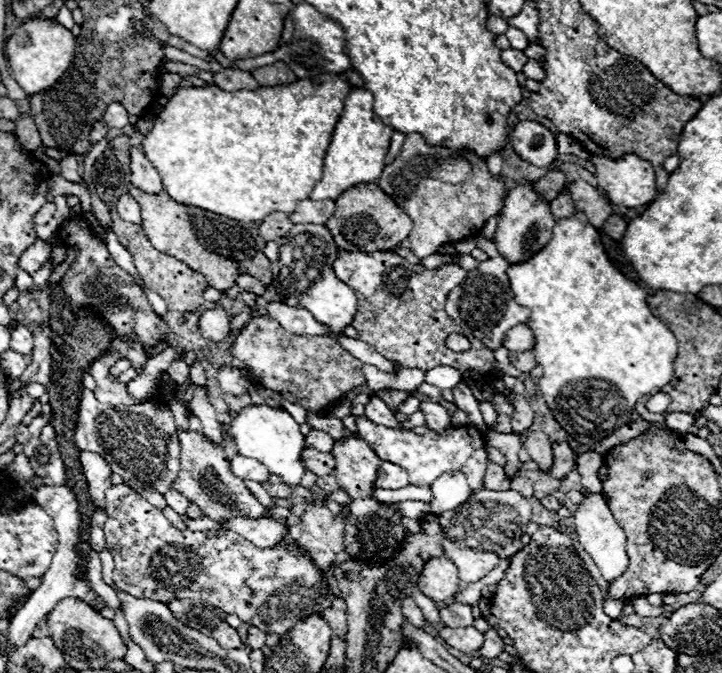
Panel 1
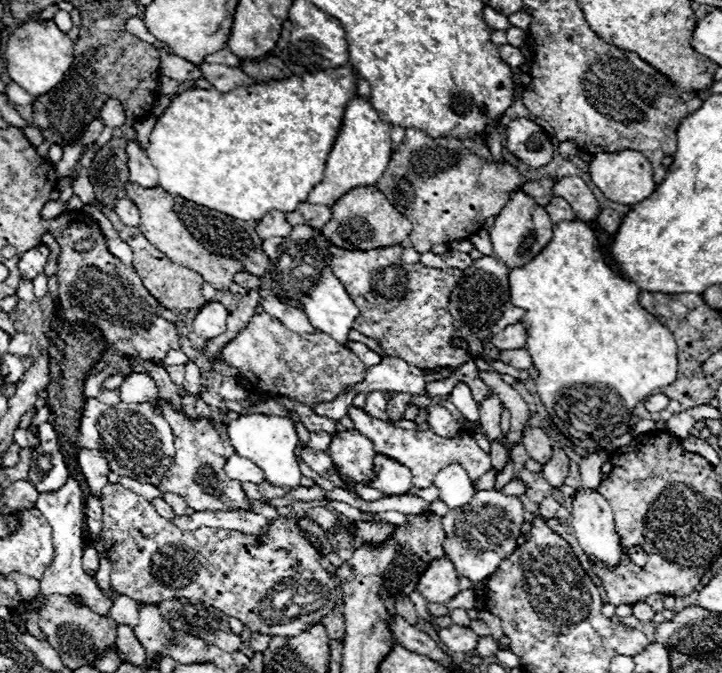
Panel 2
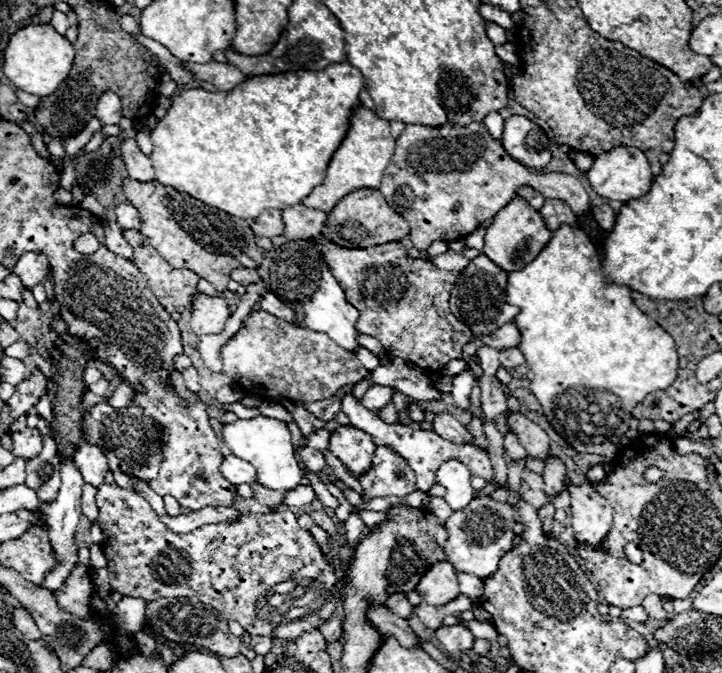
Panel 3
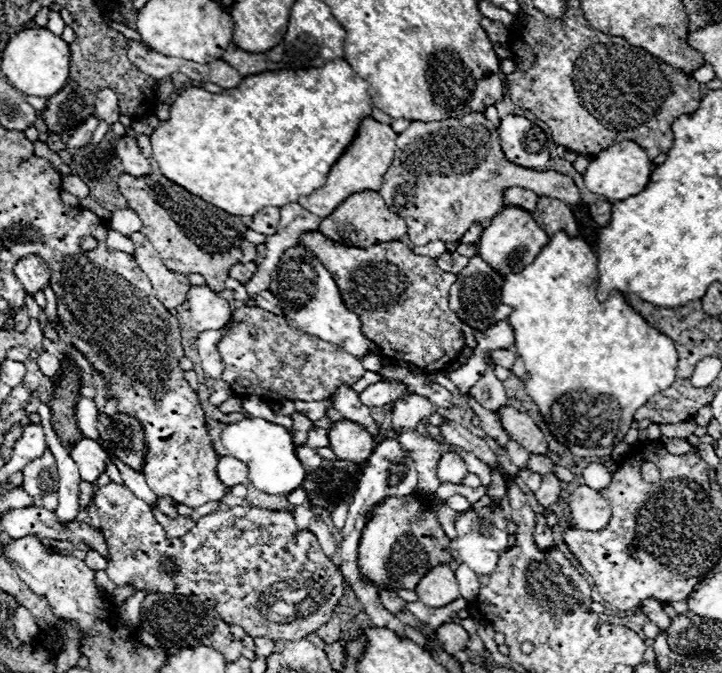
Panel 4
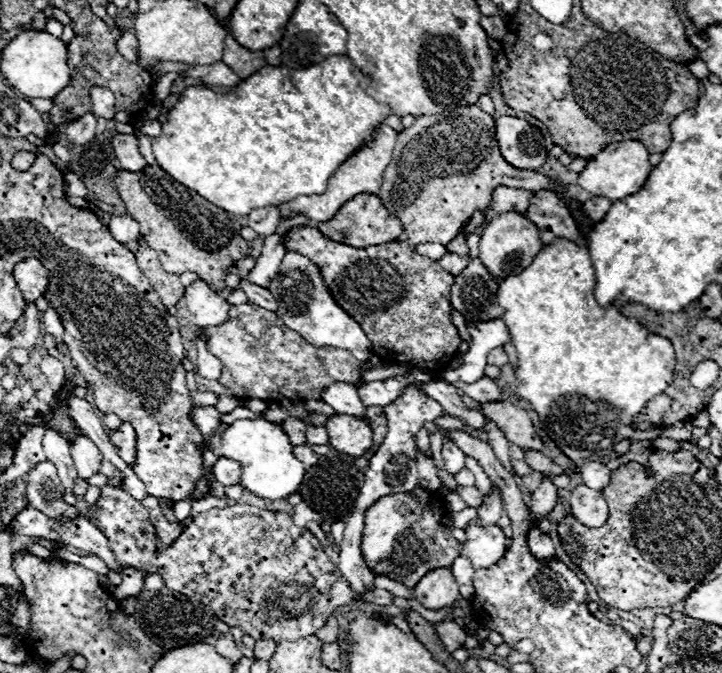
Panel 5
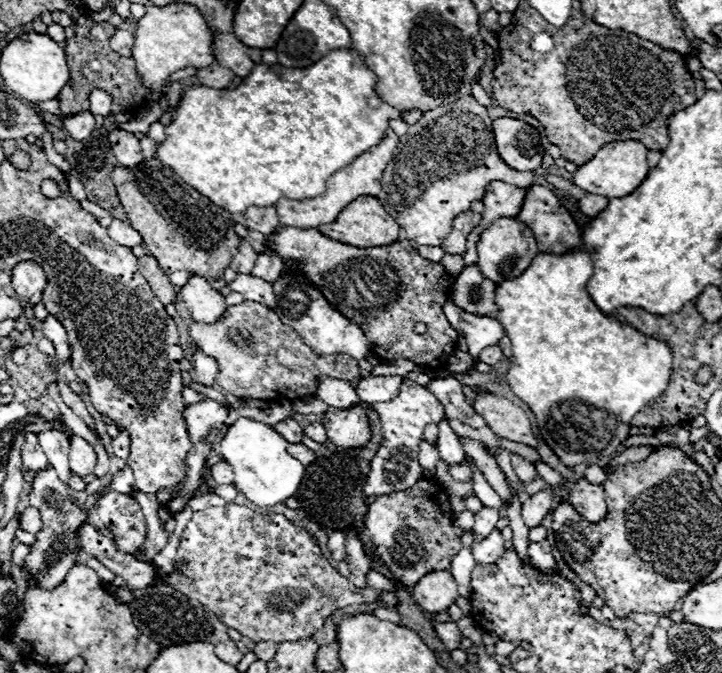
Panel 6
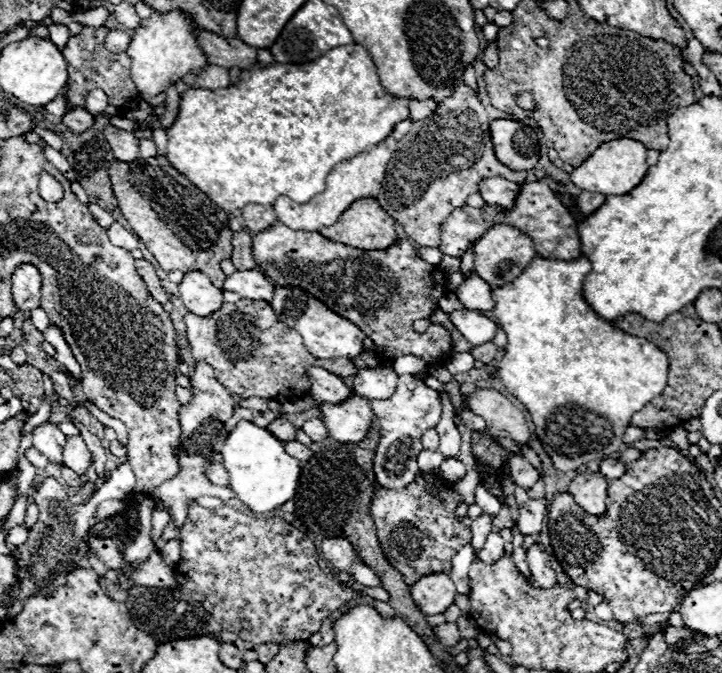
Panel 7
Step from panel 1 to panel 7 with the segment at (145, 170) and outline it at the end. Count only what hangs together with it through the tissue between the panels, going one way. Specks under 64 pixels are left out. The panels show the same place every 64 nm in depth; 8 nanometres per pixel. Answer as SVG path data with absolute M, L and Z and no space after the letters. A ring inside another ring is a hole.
M106 126L104 128L104 138L108 140L116 160L120 160L120 162L134 162L134 160L140 158L138 138L132 132L120 130L116 126Z

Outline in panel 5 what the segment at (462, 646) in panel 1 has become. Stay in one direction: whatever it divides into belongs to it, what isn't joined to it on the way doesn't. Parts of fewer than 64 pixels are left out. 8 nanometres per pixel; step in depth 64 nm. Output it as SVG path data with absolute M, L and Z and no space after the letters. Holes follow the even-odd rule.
M440 622L440 624L436 624L436 632L438 632L446 652L454 652L464 646L466 632L456 622Z

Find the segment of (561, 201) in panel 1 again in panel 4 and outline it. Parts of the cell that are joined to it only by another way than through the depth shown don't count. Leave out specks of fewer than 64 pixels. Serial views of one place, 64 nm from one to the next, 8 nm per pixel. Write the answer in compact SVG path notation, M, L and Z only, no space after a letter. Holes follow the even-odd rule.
M540 198L536 210L532 212L536 222L546 230L548 236L554 236L560 230L566 230L570 236L578 236L578 224L568 204L556 198Z

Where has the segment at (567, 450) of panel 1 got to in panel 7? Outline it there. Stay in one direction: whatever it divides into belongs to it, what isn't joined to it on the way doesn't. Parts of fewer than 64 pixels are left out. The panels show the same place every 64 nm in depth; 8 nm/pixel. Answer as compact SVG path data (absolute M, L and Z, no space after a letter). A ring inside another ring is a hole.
M536 498L536 500L528 500L526 504L520 506L520 518L518 518L518 528L524 536L540 532L542 528L542 520L548 512L548 502L546 498Z

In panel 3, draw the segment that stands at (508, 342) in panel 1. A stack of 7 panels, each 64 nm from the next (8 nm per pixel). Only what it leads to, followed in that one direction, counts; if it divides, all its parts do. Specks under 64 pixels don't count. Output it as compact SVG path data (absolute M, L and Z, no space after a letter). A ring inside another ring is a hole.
M512 322L512 324L504 324L502 328L498 328L496 332L488 334L488 336L482 336L480 338L482 344L486 346L492 346L492 348L518 348L520 344L520 330L518 326Z

